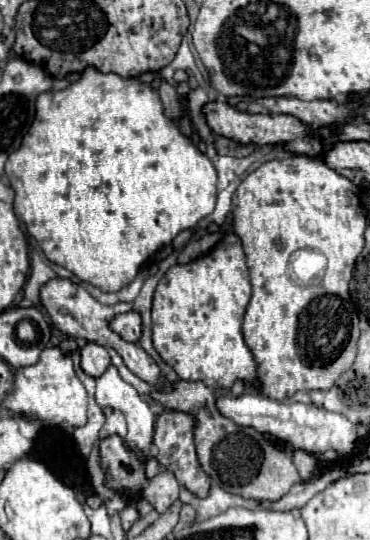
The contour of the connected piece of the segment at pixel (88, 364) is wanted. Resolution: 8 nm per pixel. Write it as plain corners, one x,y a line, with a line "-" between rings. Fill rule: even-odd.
84,344
80,350
80,368
92,376
92,378
100,378
106,368
110,366
110,354
106,348
98,346
98,344

